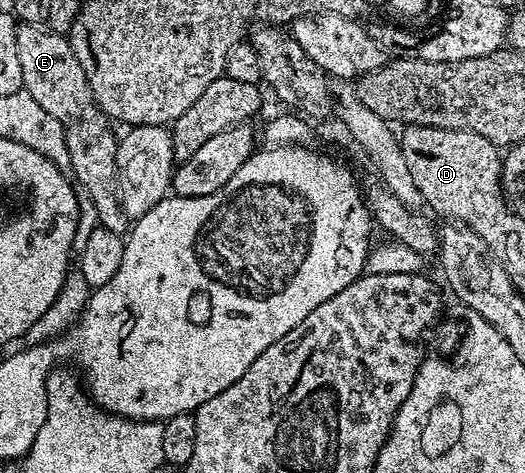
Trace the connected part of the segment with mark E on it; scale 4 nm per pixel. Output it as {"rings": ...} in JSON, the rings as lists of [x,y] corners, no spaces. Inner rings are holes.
{"rings":[[[21,25],[17,33],[17,56],[24,92],[31,95],[49,115],[62,121],[74,120],[92,104],[88,80],[81,63],[73,55],[70,40],[64,34],[45,27]]]}

